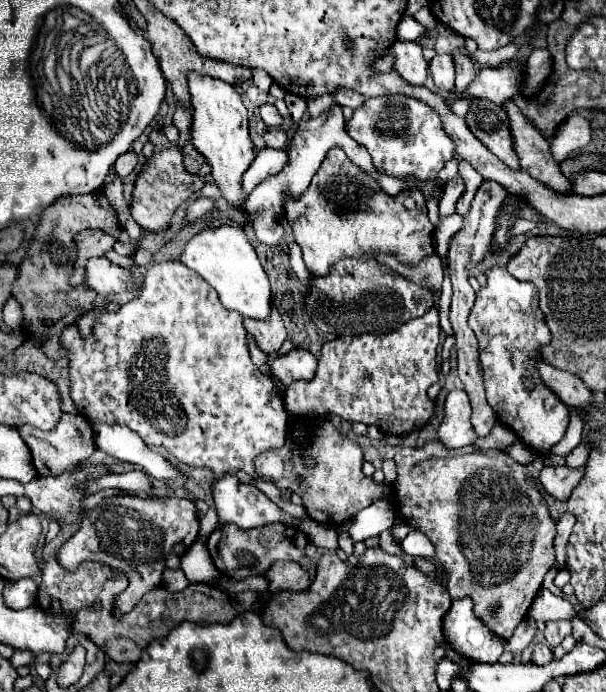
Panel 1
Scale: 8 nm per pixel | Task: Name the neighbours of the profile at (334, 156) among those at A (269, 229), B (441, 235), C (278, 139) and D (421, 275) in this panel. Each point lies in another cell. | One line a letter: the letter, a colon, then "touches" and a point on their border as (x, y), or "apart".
A: touches (317, 170)
B: touches (432, 224)
C: apart
D: touches (403, 263)

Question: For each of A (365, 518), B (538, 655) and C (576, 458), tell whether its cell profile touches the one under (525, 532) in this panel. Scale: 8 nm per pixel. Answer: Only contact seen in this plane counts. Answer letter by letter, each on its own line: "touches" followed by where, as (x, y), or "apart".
A: touches (392, 507)
B: apart
C: apart

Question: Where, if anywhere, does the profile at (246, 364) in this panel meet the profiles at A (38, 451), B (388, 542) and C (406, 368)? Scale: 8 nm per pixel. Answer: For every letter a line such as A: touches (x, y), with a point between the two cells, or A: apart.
A: touches (85, 416)
B: apart
C: touches (283, 402)

